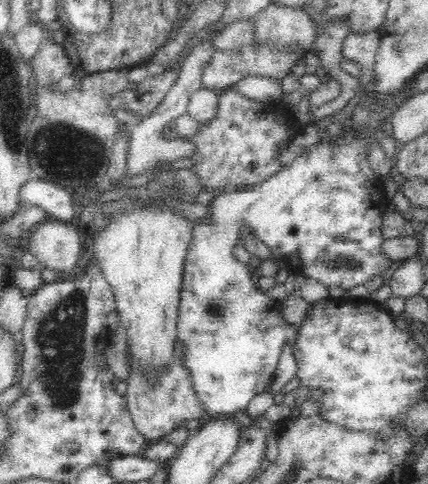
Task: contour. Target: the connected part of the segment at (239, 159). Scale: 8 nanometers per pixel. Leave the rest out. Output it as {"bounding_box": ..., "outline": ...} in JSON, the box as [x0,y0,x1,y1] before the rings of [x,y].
{"bounding_box":[184,86,304,195],"outline":[[[231,86],[218,91],[218,111],[214,119],[206,124],[199,125],[199,131],[192,137],[184,137],[196,147],[194,153],[186,158],[191,159],[193,165],[189,168],[202,185],[202,192],[214,192],[219,190],[219,195],[228,193],[243,186],[243,189],[251,188],[262,181],[267,181],[270,176],[282,171],[284,166],[280,156],[288,150],[290,143],[294,141],[297,133],[304,131],[299,119],[295,117],[292,107],[284,101],[258,101],[242,95],[240,91]]]}

